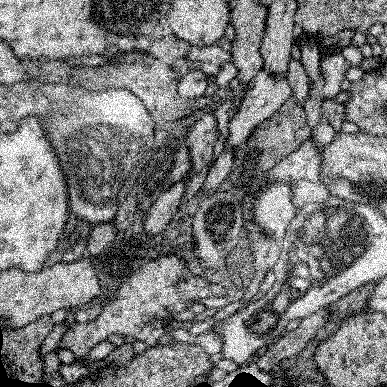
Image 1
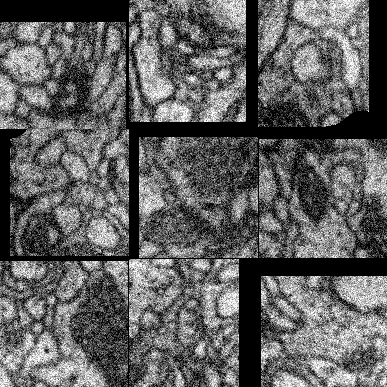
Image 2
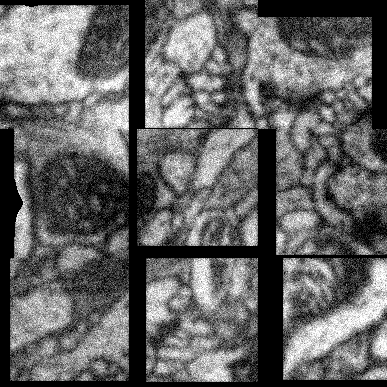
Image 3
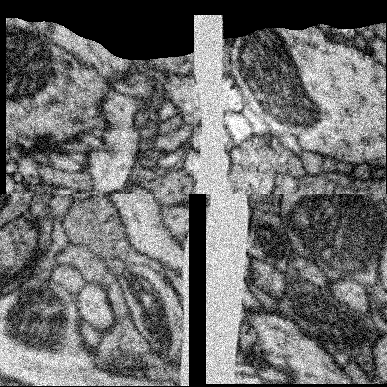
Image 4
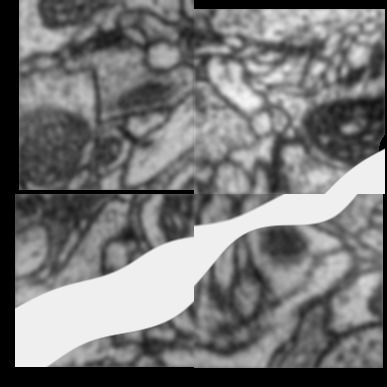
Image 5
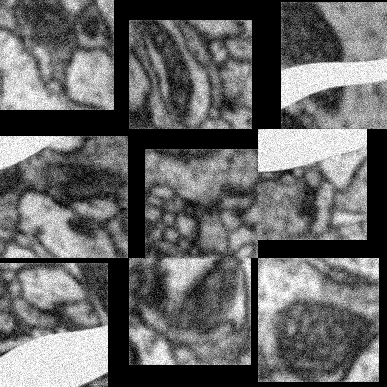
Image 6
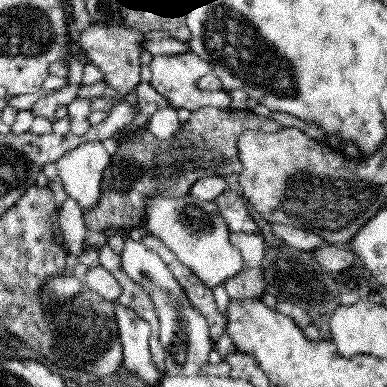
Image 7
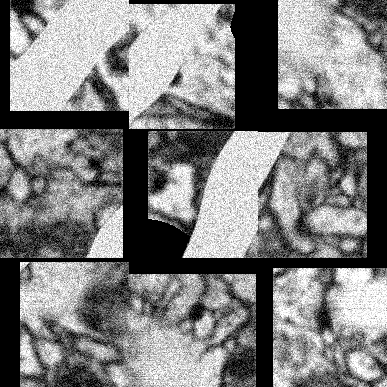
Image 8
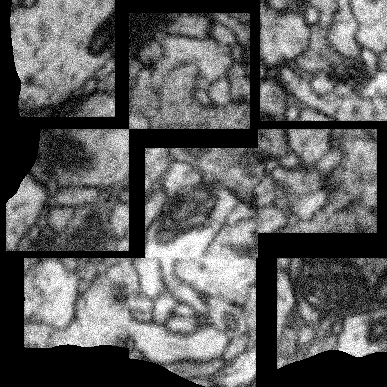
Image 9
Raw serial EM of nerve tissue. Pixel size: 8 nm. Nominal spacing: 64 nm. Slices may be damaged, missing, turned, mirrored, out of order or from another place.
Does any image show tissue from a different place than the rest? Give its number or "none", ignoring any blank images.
2

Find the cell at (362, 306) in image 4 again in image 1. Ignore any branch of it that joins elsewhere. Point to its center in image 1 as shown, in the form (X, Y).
(98, 238)

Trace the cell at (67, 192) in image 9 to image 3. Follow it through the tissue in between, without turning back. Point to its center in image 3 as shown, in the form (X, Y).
(120, 241)

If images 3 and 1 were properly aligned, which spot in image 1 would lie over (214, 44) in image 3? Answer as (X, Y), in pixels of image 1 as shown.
(227, 25)

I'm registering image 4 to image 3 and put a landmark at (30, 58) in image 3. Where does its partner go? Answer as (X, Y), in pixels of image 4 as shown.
(353, 102)

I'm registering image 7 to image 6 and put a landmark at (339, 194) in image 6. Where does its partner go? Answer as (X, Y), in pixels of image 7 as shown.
(85, 204)

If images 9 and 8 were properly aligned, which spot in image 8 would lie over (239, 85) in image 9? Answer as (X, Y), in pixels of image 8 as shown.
(0, 171)

